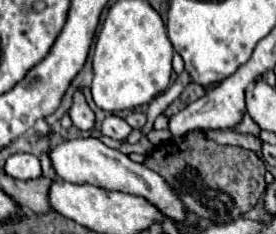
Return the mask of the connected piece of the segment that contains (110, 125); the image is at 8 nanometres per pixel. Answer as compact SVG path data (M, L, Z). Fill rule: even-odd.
M109 114L109 116L103 120L103 124L101 124L101 134L109 136L109 138L113 138L113 140L119 140L119 142L127 140L129 132L131 132L131 126L129 126L123 118L113 116L113 114Z

